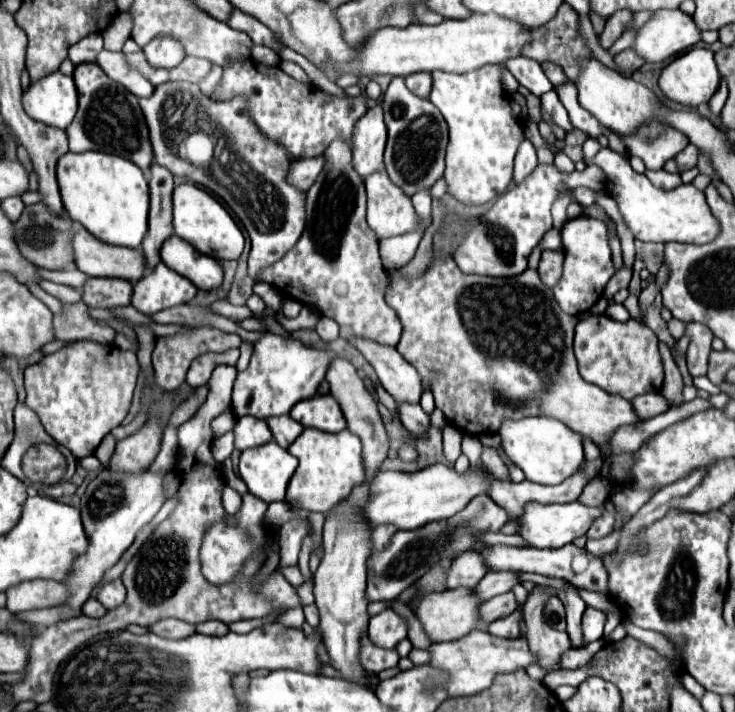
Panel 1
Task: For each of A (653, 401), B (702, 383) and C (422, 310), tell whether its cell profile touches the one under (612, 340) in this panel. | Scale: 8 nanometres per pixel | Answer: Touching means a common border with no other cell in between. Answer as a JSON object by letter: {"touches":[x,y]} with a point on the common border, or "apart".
{"A":{"touches":[644,394]},"B":"apart","C":{"touches":[586,380]}}

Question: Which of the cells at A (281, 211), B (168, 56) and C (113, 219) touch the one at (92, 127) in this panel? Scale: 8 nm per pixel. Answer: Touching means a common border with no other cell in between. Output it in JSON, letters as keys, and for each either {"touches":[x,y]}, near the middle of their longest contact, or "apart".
{"A":{"touches":[147,128]},"B":"apart","C":{"touches":[111,154]}}

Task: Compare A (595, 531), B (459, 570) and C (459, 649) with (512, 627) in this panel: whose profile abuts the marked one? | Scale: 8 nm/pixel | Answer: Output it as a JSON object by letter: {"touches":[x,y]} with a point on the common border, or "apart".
{"A":"apart","B":"apart","C":{"touches":[500,636]}}

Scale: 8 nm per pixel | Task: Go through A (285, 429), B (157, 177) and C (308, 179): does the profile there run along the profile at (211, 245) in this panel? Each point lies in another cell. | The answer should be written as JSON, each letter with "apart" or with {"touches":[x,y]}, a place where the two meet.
{"A":"apart","B":{"touches":[172,208]},"C":"apart"}

